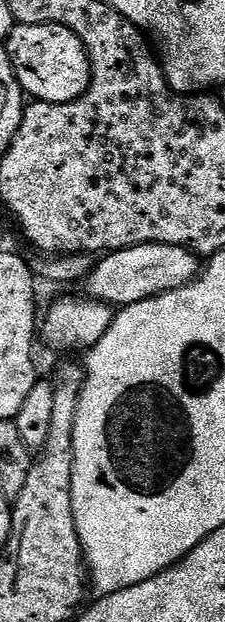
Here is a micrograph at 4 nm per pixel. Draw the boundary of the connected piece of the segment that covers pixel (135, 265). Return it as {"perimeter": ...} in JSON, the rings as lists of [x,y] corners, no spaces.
{"perimeter":[[[135,244],[129,248],[117,248],[115,252],[101,255],[92,265],[88,273],[86,287],[87,295],[93,300],[100,300],[103,304],[113,306],[127,306],[148,300],[152,296],[160,296],[164,292],[173,292],[190,281],[196,279],[202,271],[201,257],[189,248],[174,246],[173,244]]]}

